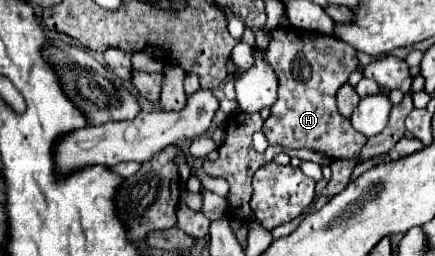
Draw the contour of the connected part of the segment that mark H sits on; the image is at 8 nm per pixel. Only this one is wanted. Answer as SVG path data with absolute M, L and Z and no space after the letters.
M276 27L270 31L264 61L278 77L278 99L270 107L270 117L264 123L268 143L290 149L314 149L330 159L358 157L360 149L366 145L366 137L358 133L348 119L340 117L336 107L336 91L348 81L350 73L358 69L356 49L330 35Z

